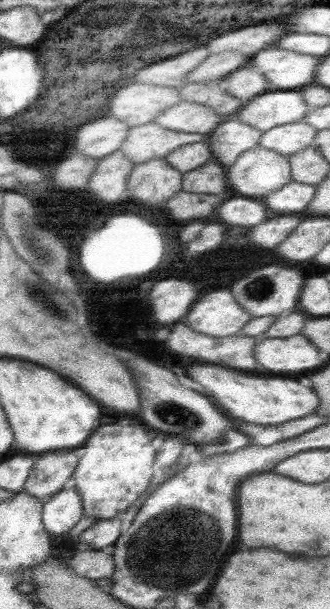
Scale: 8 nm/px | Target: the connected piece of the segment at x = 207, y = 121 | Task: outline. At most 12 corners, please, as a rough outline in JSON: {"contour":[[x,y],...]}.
{"contour":[[180,100],[152,123],[208,135],[221,123],[204,105]]}

